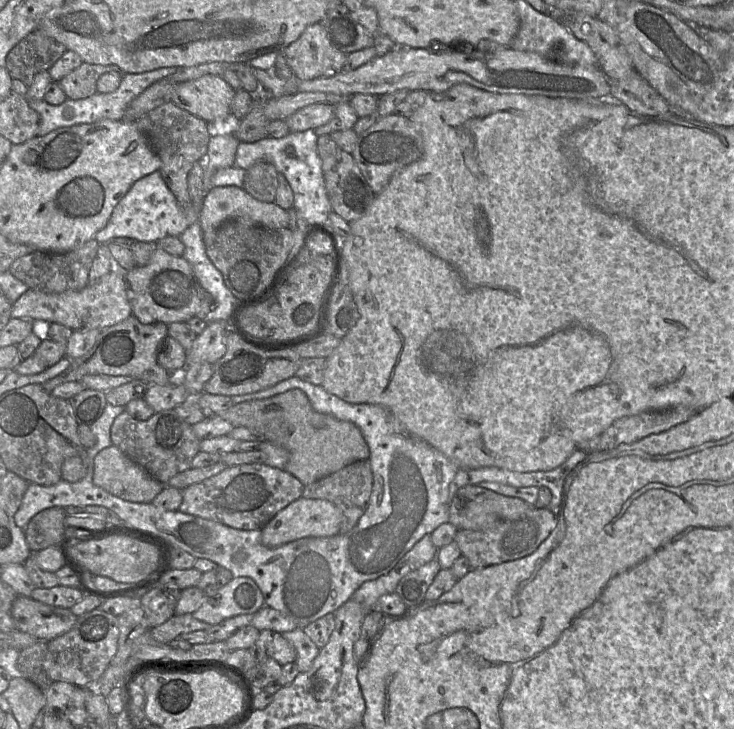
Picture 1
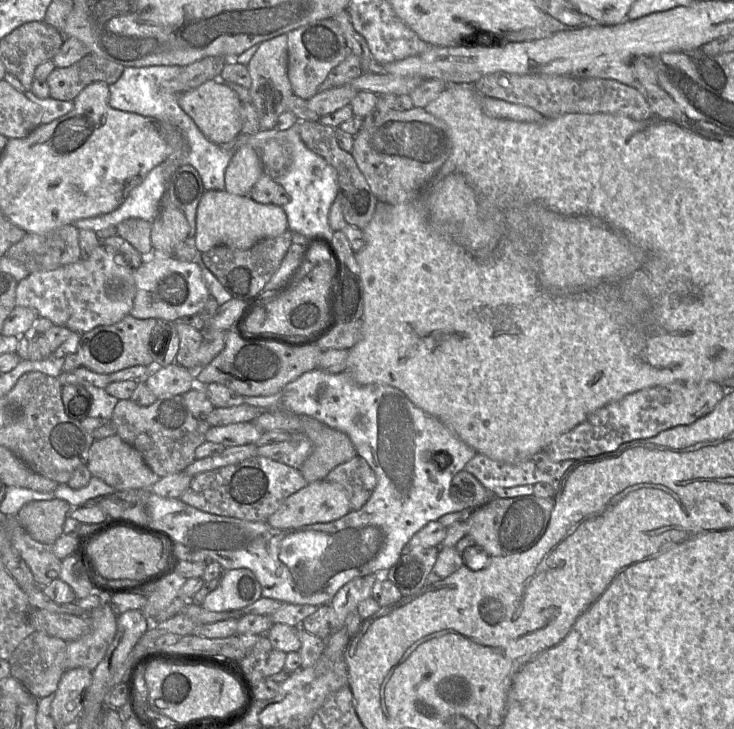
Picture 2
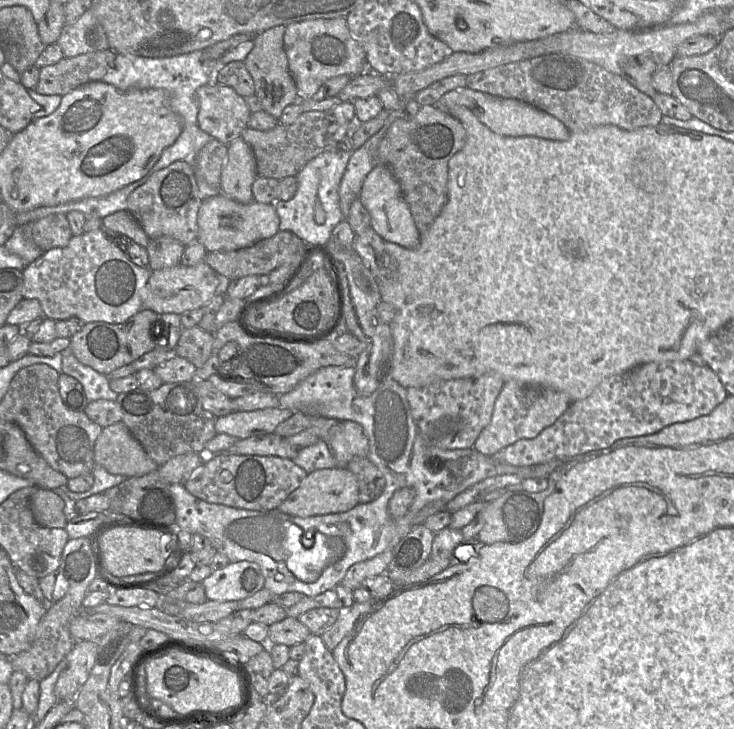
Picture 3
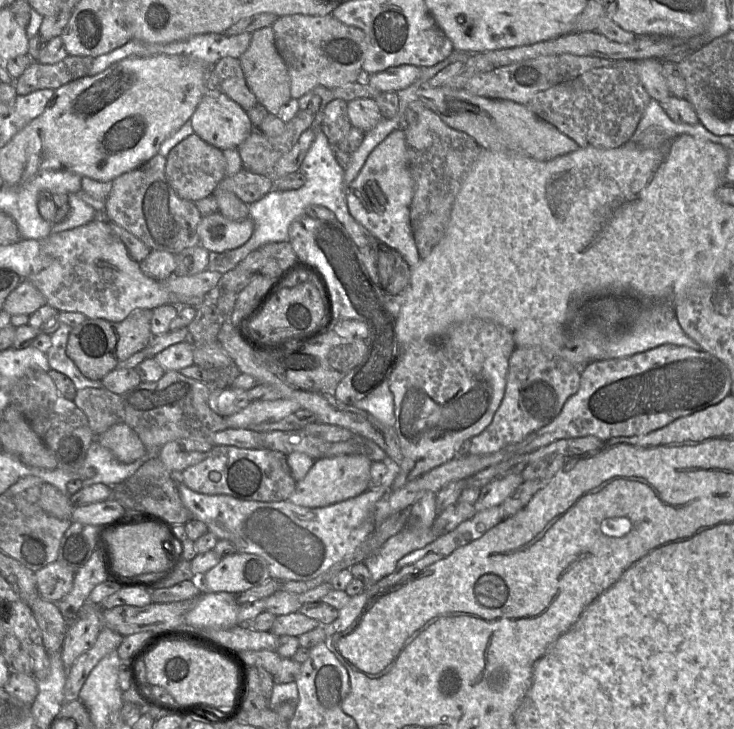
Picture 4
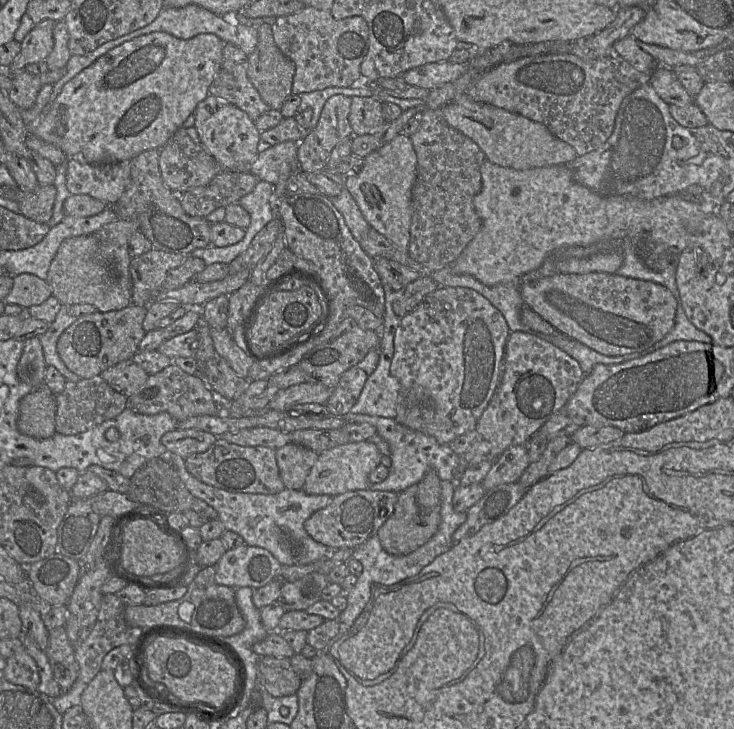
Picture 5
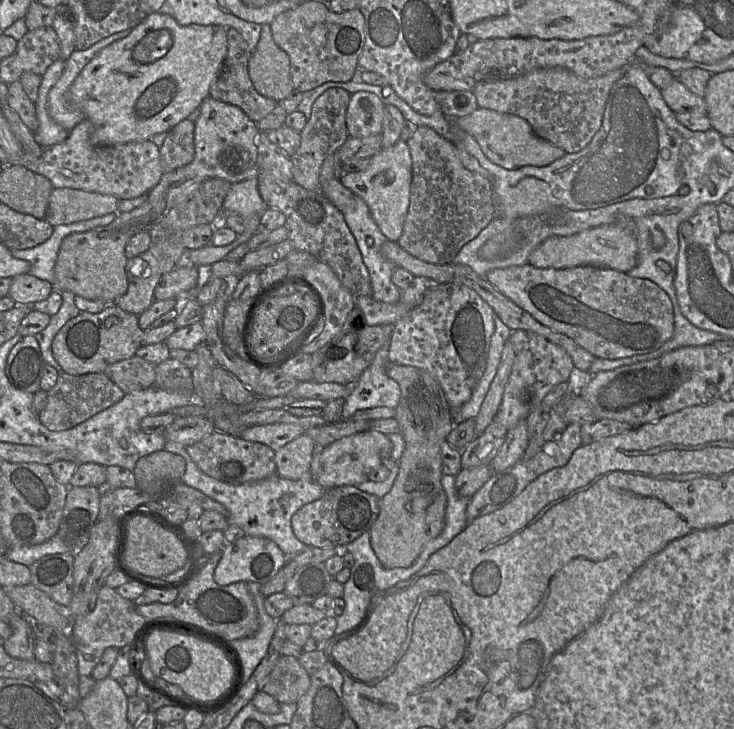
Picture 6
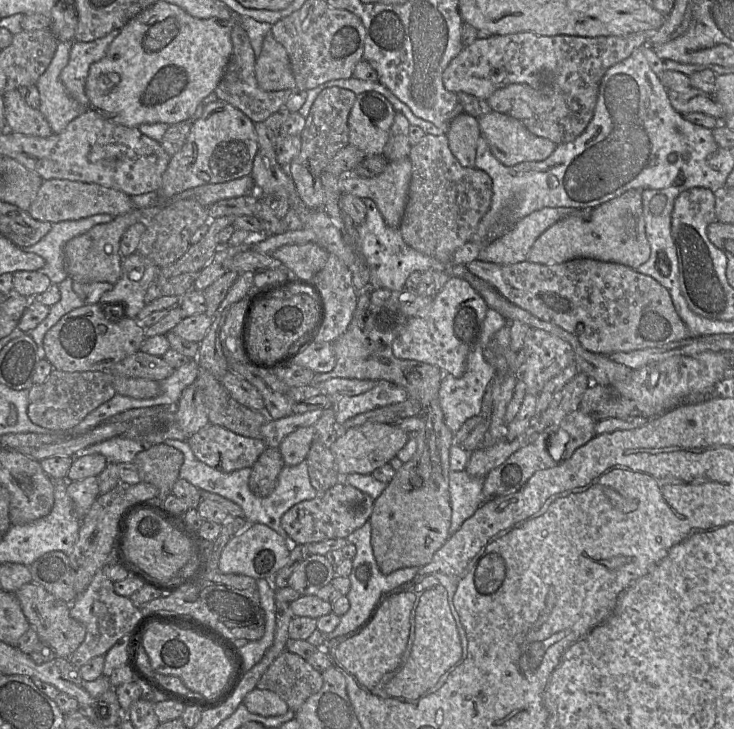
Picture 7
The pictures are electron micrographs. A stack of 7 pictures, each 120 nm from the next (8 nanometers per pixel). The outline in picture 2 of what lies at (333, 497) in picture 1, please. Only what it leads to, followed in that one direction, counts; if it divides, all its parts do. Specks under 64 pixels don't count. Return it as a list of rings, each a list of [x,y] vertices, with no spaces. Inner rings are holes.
[[[359,455],[336,466],[325,480],[339,484],[345,489],[352,511],[361,509],[377,486],[376,473]]]

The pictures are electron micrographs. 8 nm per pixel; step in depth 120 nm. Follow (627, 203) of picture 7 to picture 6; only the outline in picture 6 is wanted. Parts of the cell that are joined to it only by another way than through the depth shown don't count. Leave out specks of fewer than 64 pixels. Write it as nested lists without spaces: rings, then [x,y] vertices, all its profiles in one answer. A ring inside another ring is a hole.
[[[608,224],[571,236],[553,236],[540,244],[530,255],[528,265],[537,268],[568,269],[593,266],[628,272],[638,262],[636,236],[628,226]]]

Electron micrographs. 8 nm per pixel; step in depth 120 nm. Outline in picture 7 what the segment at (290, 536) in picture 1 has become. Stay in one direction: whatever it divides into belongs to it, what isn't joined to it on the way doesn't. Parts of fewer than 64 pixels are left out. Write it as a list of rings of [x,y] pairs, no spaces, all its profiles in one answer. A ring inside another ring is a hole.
[[[367,423],[342,431],[331,446],[338,474],[370,475],[375,469],[387,464],[409,440],[410,435],[395,424]]]

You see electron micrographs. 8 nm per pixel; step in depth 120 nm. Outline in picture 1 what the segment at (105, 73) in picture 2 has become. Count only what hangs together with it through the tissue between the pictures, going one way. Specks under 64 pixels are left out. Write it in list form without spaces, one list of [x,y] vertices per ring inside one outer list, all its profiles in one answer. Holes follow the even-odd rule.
[[[83,62],[79,67],[63,77],[58,84],[68,99],[83,99],[97,93],[96,84],[99,77],[109,72],[124,75],[124,72],[116,65],[100,65]]]

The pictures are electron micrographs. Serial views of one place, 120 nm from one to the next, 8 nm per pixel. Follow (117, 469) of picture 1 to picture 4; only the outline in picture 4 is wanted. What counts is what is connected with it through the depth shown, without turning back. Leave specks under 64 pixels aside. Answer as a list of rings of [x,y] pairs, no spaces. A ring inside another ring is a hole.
[[[125,422],[109,427],[97,436],[97,441],[124,464],[133,463],[147,456],[145,446]]]

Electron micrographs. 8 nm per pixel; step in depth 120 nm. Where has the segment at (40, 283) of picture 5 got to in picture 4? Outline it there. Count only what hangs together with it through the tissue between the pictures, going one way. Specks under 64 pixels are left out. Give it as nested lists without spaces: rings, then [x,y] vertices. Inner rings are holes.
[[[26,278],[7,296],[3,309],[10,316],[30,316],[45,304],[43,294]]]

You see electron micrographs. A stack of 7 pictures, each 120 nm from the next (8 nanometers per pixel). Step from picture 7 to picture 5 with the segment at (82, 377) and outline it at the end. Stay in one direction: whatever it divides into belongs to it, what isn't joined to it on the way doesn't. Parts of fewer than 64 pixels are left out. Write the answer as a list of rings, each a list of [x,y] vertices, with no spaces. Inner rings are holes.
[[[101,376],[79,381],[67,381],[65,389],[55,395],[55,429],[63,435],[83,433],[107,420],[117,417],[129,407],[129,399],[114,390]]]

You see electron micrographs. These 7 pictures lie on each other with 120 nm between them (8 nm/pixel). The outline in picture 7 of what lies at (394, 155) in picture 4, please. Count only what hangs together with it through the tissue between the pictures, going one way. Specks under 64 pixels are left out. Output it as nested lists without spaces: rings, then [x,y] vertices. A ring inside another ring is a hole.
[[[409,157],[389,161],[385,170],[375,177],[346,175],[341,177],[340,190],[361,199],[372,199],[384,222],[399,228],[407,202],[412,164]]]

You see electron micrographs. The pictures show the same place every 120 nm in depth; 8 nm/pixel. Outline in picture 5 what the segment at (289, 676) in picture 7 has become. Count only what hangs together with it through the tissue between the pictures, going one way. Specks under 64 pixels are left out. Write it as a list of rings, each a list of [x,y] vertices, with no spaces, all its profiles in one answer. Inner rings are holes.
[[[260,657],[257,665],[258,686],[273,697],[297,693],[302,680],[293,670],[290,658]]]

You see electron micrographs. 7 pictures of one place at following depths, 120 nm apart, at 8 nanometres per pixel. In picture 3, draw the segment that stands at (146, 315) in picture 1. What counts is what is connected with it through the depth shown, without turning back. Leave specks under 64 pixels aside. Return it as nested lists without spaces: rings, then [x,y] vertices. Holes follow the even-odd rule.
[[[205,262],[194,266],[178,264],[176,266],[153,270],[146,286],[142,290],[142,308],[152,310],[158,315],[164,313],[183,314],[195,309],[202,309],[216,294],[220,274]]]

